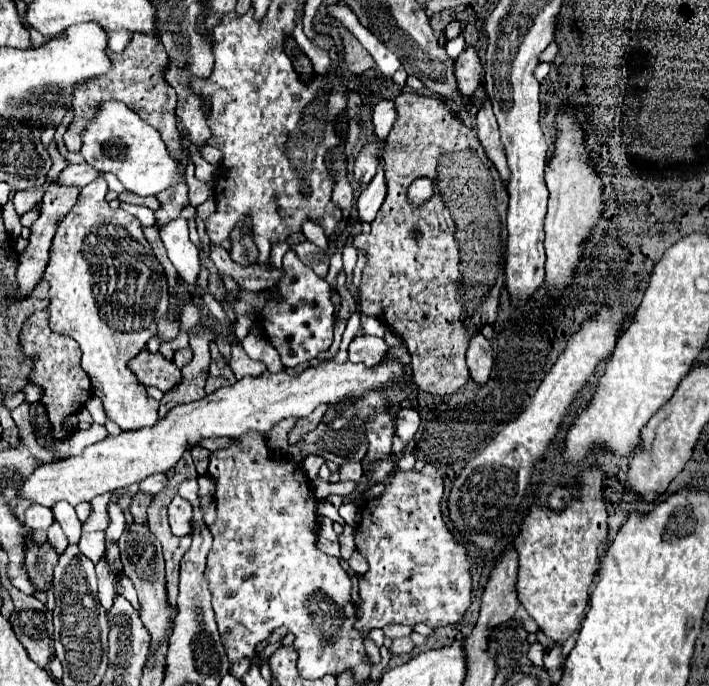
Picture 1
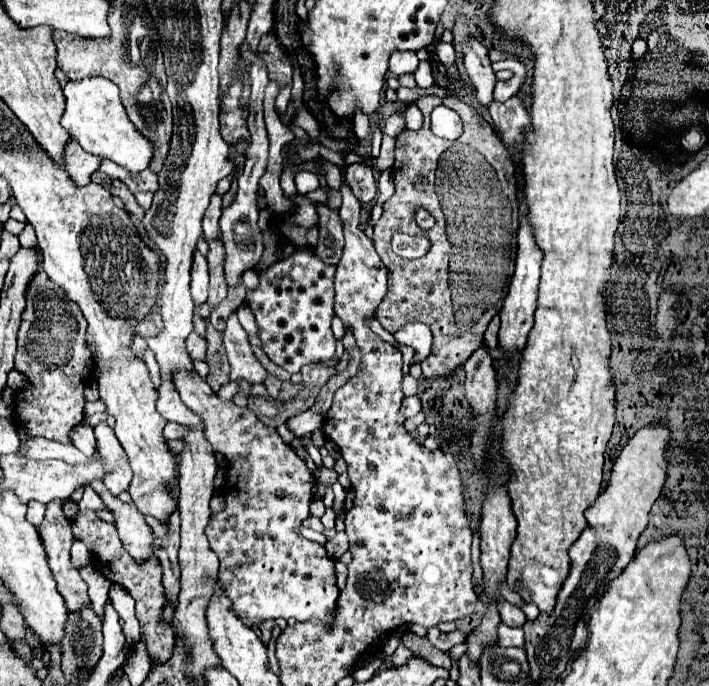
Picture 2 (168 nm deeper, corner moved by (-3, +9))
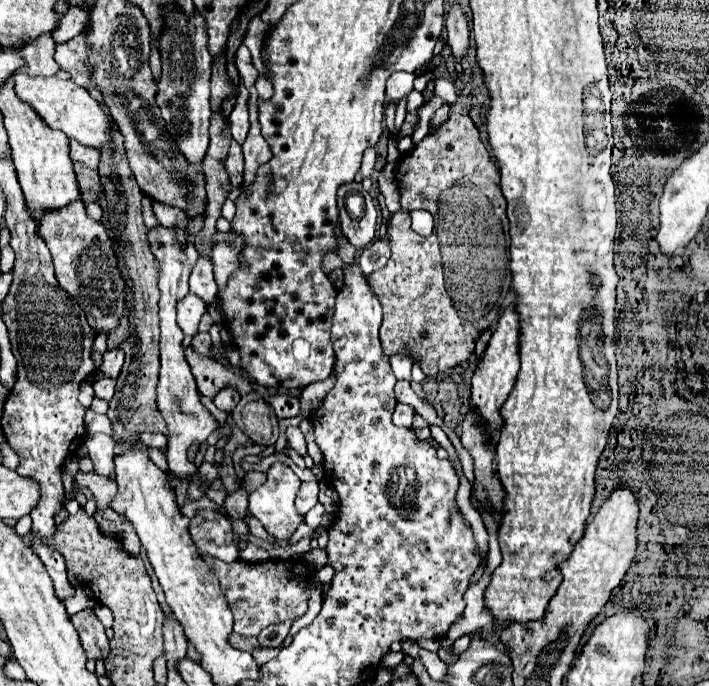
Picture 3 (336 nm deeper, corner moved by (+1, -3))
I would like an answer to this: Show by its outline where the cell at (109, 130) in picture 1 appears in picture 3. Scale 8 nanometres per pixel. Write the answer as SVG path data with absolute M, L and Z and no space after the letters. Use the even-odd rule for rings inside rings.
M27 74L15 76L15 88L21 100L29 102L39 116L57 130L63 130L69 138L81 142L83 146L91 146L103 150L103 146L113 144L113 122L111 116L103 110L103 106L81 86L75 86L71 80L51 78L29 78Z

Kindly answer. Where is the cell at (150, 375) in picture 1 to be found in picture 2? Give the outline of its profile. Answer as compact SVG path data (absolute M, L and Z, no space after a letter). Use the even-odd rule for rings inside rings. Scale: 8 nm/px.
M177 372L175 386L185 406L203 418L205 438L211 442L213 450L229 460L225 492L227 506L223 512L211 516L205 534L211 550L219 556L219 584L233 602L233 610L237 610L237 616L247 626L279 616L297 618L299 622L305 622L307 618L329 620L339 596L339 588L335 586L335 560L327 554L325 546L295 534L295 528L309 516L315 488L313 474L307 470L305 462L297 458L293 448L281 440L275 428L265 426L249 408L239 408L233 402L219 400L197 372Z

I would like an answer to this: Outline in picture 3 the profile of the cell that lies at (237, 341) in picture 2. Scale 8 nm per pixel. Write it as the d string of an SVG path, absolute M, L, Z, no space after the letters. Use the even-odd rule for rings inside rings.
M227 386L227 388L223 388L223 390L217 392L217 396L213 398L213 404L219 410L233 410L237 406L239 398L241 398L241 394L233 386Z

